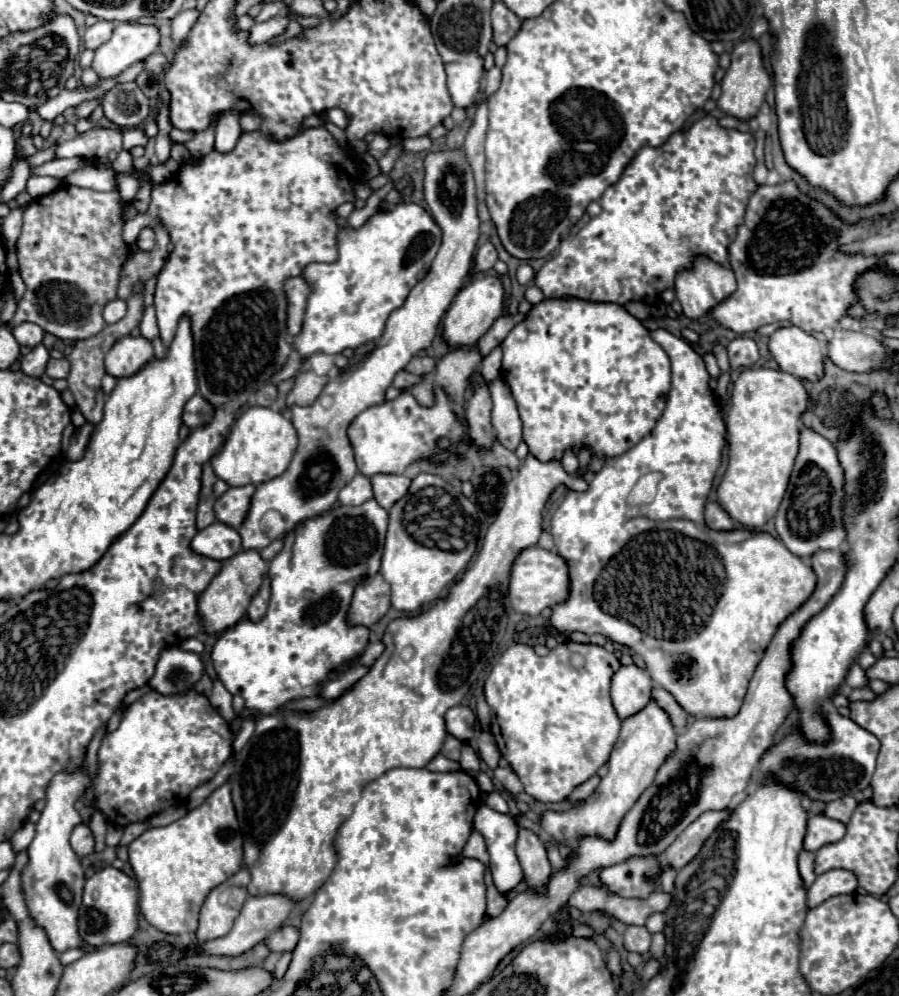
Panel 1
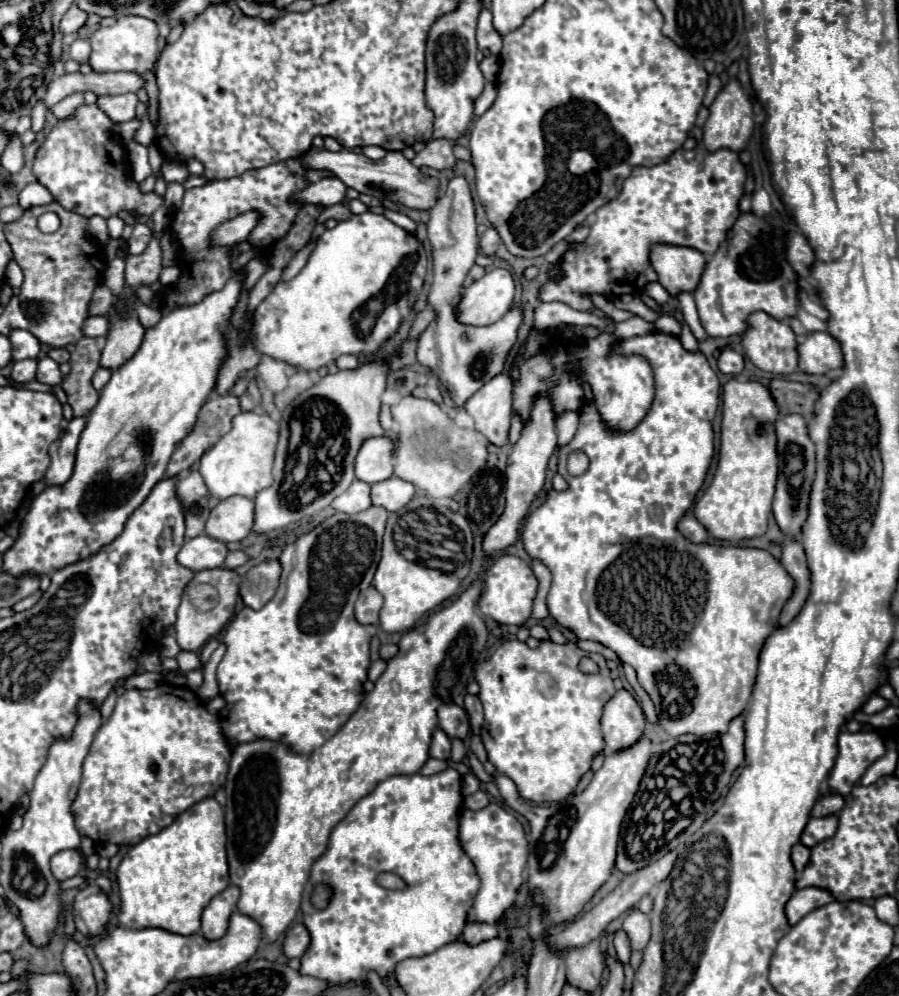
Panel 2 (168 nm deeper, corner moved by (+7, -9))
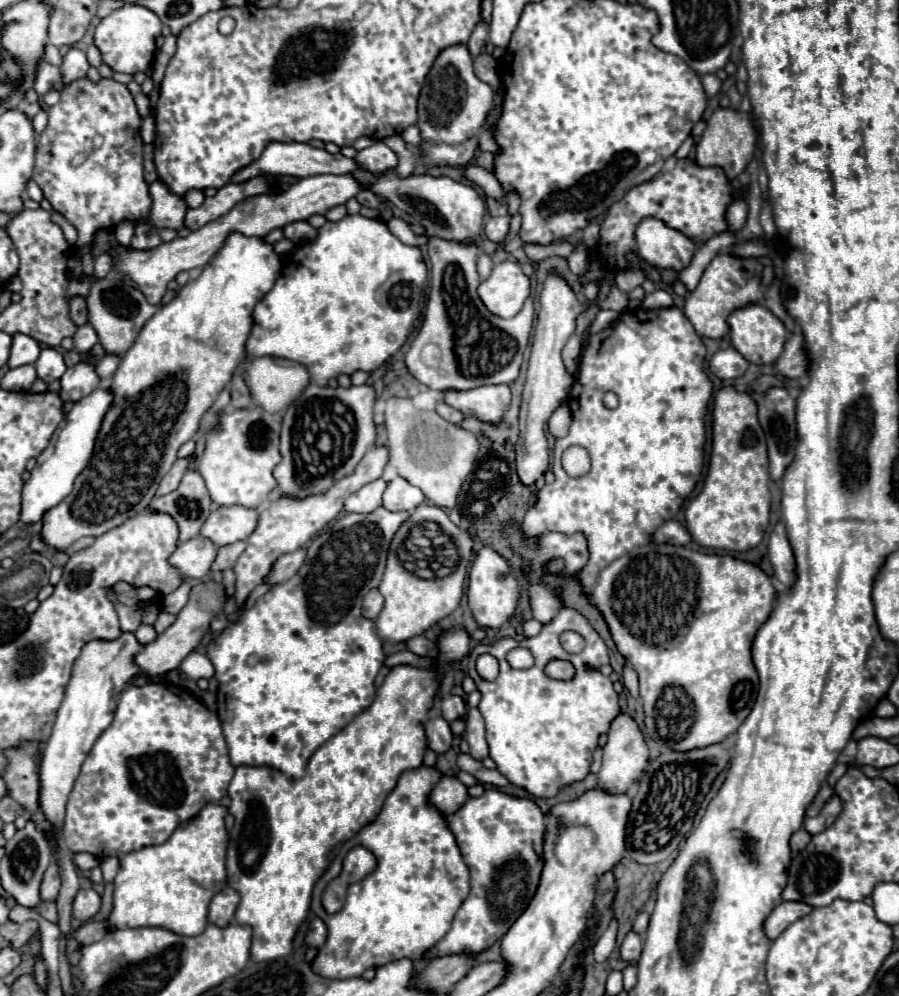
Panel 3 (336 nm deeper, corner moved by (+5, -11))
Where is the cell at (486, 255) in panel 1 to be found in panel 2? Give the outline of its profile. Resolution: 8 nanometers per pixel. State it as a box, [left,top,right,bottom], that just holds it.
[480,228,500,256]

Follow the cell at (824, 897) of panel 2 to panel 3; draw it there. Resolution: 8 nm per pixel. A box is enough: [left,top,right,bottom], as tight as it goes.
[764,902,812,940]

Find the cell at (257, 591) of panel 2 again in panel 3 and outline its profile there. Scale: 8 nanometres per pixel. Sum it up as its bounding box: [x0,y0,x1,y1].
[266,548,306,584]

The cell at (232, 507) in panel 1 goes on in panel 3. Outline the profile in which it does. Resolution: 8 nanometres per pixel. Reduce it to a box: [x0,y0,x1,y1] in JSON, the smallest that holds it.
[200,506,258,548]

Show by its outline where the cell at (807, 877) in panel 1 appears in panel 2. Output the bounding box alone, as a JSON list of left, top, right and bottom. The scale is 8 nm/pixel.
[792,844,810,872]

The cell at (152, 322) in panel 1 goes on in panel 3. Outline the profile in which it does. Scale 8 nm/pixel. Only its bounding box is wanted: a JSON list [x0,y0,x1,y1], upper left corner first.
[114,220,136,246]

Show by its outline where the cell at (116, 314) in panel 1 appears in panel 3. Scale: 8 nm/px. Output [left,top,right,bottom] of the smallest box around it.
[72,324,98,354]

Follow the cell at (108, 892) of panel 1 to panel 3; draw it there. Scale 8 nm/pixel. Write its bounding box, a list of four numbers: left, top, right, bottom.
[72,888,100,922]

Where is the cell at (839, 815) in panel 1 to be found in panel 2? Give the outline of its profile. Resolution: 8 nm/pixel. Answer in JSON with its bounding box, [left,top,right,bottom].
[812,796,844,818]

